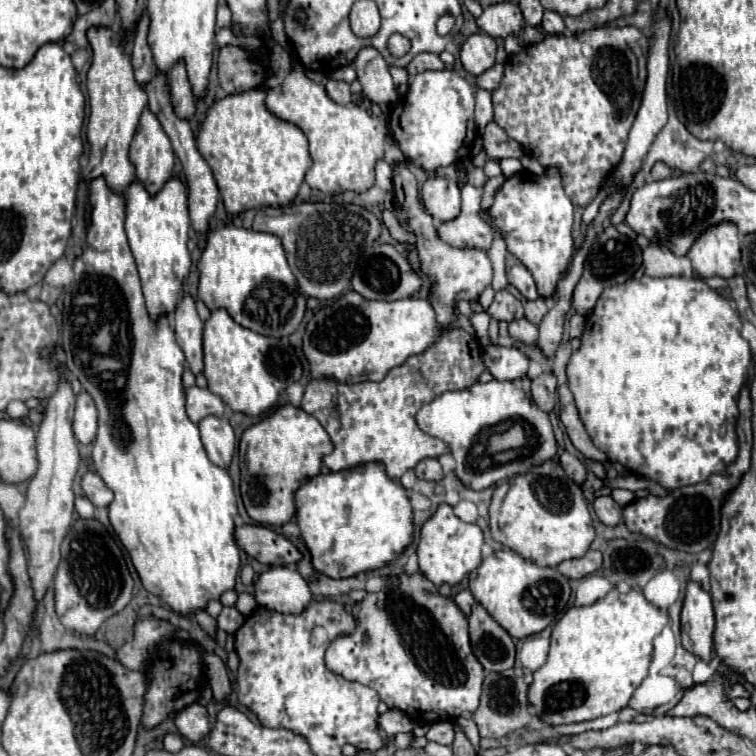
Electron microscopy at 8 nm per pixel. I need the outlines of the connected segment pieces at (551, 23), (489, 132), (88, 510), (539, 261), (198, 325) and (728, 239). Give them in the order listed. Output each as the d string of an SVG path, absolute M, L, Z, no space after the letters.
M545 10L545 16L543 16L543 22L541 22L541 28L545 34L561 34L565 30L565 22L563 22L563 16L553 12L553 10Z
M495 122L487 124L483 132L483 142L485 142L485 154L493 160L523 156L523 148L519 148L519 144L515 144L515 140L511 140Z
M77 496L77 498L75 498L75 510L77 510L79 516L83 516L83 518L95 516L95 508L93 508L93 504L91 504L85 496Z
M549 166L543 174L533 174L527 170L513 174L495 192L489 210L481 210L479 216L501 232L507 250L531 272L539 294L551 298L555 284L567 270L573 256L573 204L563 190L559 168Z
M181 296L173 314L173 330L179 348L185 354L189 370L197 376L203 372L203 322L191 296Z
M719 224L699 236L687 254L701 278L733 278L741 262L741 238L735 224Z

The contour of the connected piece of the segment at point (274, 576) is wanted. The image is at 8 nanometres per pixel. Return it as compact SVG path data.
M277 566L263 572L255 582L255 598L261 606L283 612L301 614L311 602L311 590L305 578L291 566Z

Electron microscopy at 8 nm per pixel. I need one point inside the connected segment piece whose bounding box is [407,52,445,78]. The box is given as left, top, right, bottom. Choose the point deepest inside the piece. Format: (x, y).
(423, 62)

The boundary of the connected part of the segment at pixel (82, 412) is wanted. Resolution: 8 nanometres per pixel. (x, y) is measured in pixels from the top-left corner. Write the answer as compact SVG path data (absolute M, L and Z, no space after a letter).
M81 392L77 396L73 432L75 432L75 436L81 444L89 444L89 442L95 440L95 434L97 434L97 408L93 404L93 398L87 392Z

